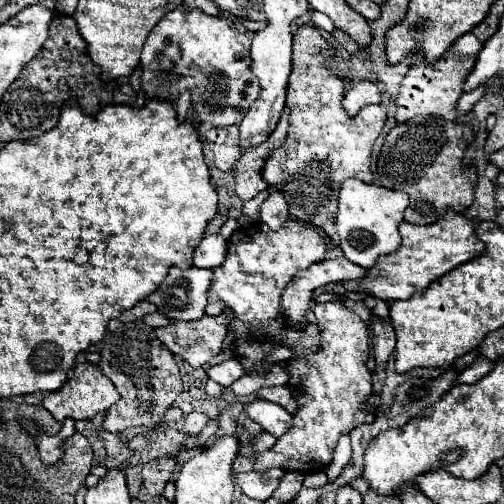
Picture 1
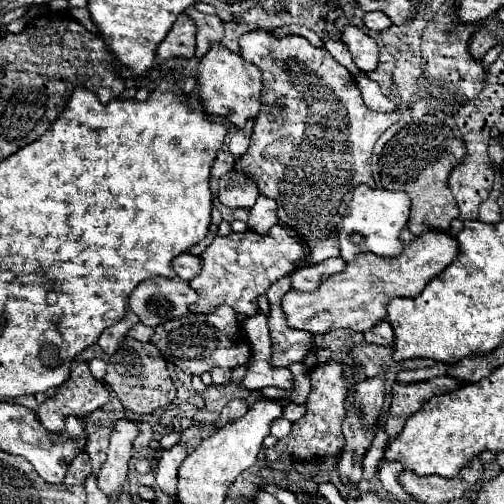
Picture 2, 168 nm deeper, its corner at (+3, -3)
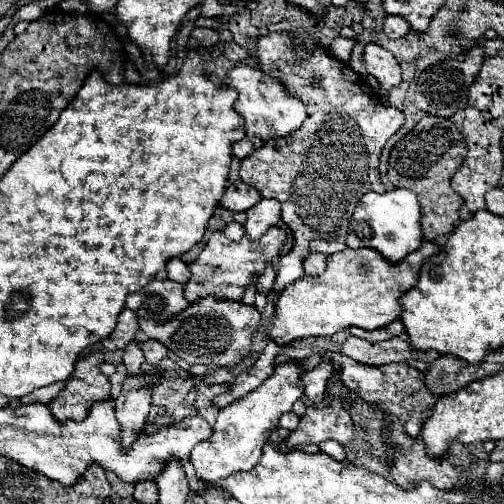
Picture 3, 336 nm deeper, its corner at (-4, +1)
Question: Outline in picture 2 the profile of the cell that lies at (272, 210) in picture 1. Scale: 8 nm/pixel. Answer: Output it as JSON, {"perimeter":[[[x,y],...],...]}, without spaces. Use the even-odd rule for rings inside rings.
{"perimeter":[[[259,197],[257,203],[251,207],[251,213],[249,213],[249,229],[255,231],[255,233],[261,233],[261,235],[267,235],[269,229],[279,223],[279,217],[277,217],[277,203],[275,199],[269,199],[269,197]]]}

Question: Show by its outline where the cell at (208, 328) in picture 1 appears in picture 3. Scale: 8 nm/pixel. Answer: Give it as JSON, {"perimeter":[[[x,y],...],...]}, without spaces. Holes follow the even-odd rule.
{"perimeter":[[[206,295],[204,299],[192,303],[188,309],[180,311],[166,323],[156,323],[148,319],[140,319],[140,331],[148,339],[158,339],[178,357],[182,357],[188,365],[208,365],[208,369],[218,367],[234,367],[244,357],[250,355],[252,335],[260,323],[260,313],[254,305],[246,305],[242,301],[232,299],[212,299]]]}

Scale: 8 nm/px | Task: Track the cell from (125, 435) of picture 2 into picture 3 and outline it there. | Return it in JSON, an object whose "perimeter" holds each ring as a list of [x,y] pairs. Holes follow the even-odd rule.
{"perimeter":[[[152,385],[120,391],[116,397],[116,419],[122,425],[122,447],[130,449],[136,435],[144,429],[152,405]]]}

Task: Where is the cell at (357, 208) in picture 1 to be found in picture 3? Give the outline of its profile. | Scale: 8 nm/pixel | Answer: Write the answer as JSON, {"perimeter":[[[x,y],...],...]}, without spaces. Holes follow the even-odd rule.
{"perimeter":[[[392,189],[382,195],[368,191],[358,201],[346,235],[346,245],[350,249],[360,249],[360,247],[376,249],[390,263],[400,263],[408,253],[416,251],[422,245],[422,241],[424,235],[420,225],[420,203],[410,189]]]}

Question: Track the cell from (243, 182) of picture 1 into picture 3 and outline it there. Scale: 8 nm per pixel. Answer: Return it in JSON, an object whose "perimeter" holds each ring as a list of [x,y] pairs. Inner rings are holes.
{"perimeter":[[[236,181],[232,185],[226,187],[222,199],[220,199],[220,207],[228,209],[228,211],[248,211],[250,207],[254,207],[260,201],[260,193],[250,189],[248,185],[244,185],[242,181]]]}

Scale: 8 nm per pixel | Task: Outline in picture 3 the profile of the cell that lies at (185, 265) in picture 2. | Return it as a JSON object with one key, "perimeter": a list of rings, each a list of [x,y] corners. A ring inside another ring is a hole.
{"perimeter":[[[178,257],[170,259],[166,263],[166,273],[168,273],[168,279],[170,281],[176,281],[176,283],[186,283],[190,279],[190,271],[188,271],[188,265],[184,261],[180,261]]]}

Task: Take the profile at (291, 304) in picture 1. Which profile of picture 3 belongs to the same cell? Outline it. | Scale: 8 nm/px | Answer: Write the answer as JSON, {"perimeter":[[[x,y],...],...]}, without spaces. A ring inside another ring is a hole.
{"perimeter":[[[310,253],[306,259],[304,259],[304,271],[310,273],[310,275],[318,275],[326,269],[326,255],[322,253]]]}

